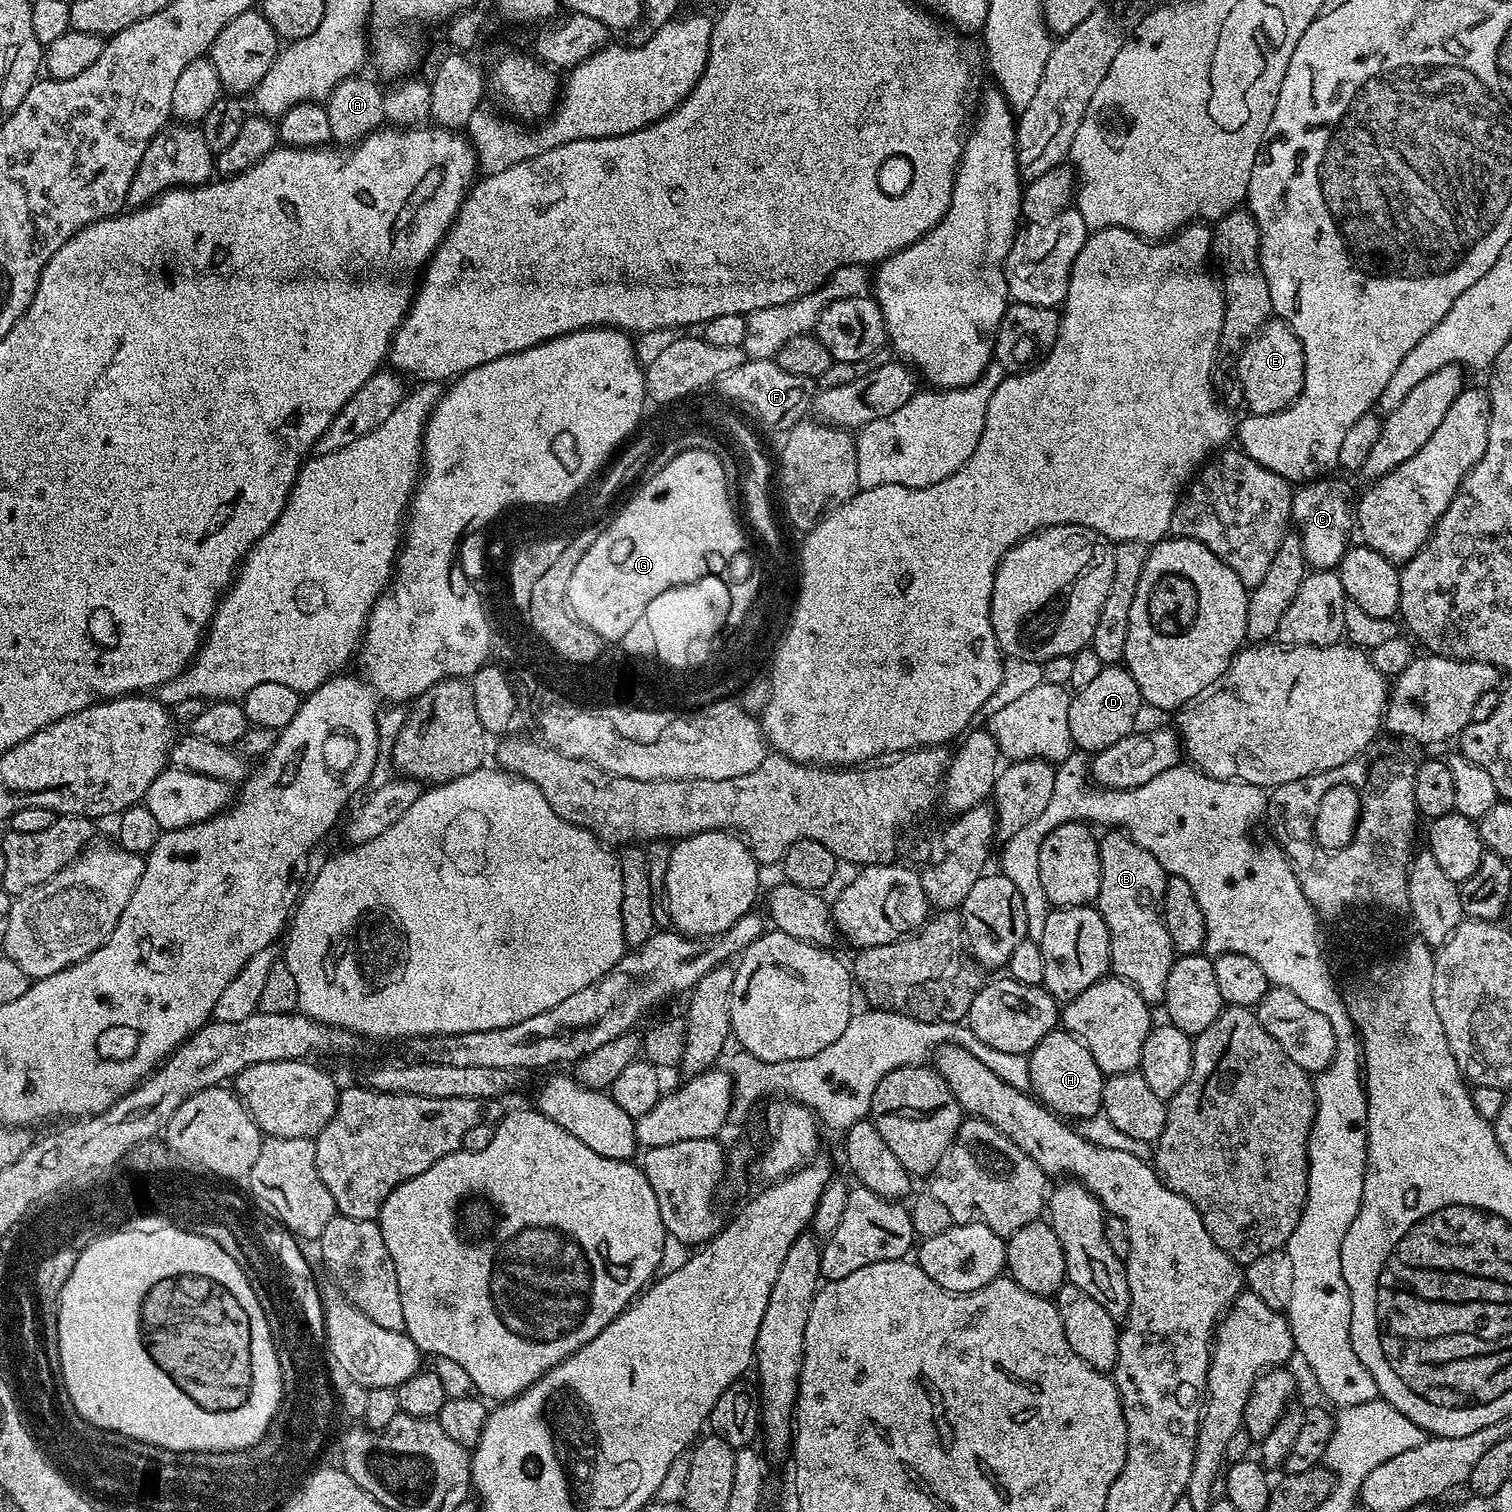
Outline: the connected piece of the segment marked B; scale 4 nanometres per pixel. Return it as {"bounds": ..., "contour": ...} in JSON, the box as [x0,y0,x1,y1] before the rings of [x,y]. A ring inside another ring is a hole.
{"bounds":[1094,830,1174,1006],"contour":[[[1108,830],[1105,833],[1098,840],[1102,882],[1094,906],[1102,914],[1110,934],[1110,968],[1121,980],[1130,982],[1146,1003],[1156,1006],[1166,994],[1166,978],[1170,978],[1174,959],[1170,934],[1162,915],[1169,875],[1158,858],[1154,858],[1150,850],[1142,850],[1127,832]]]}

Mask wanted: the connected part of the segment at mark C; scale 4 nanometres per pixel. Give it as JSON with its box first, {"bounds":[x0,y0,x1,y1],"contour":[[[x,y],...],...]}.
{"bounds":[1292,478,1354,570],"contour":[[[1317,478],[1301,483],[1292,493],[1292,519],[1295,535],[1302,542],[1304,563],[1312,570],[1332,570],[1350,547],[1348,531],[1354,528],[1354,492],[1344,480]]]}

